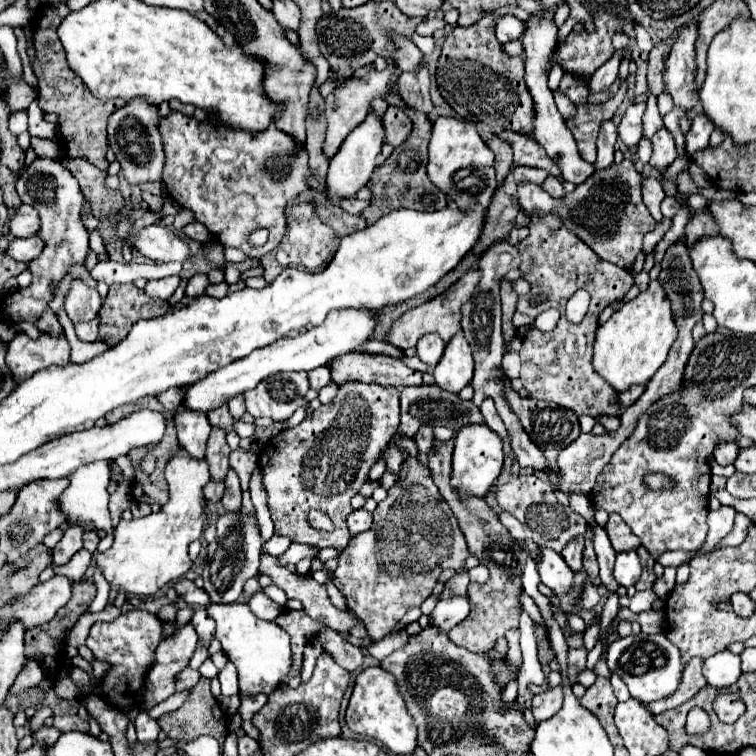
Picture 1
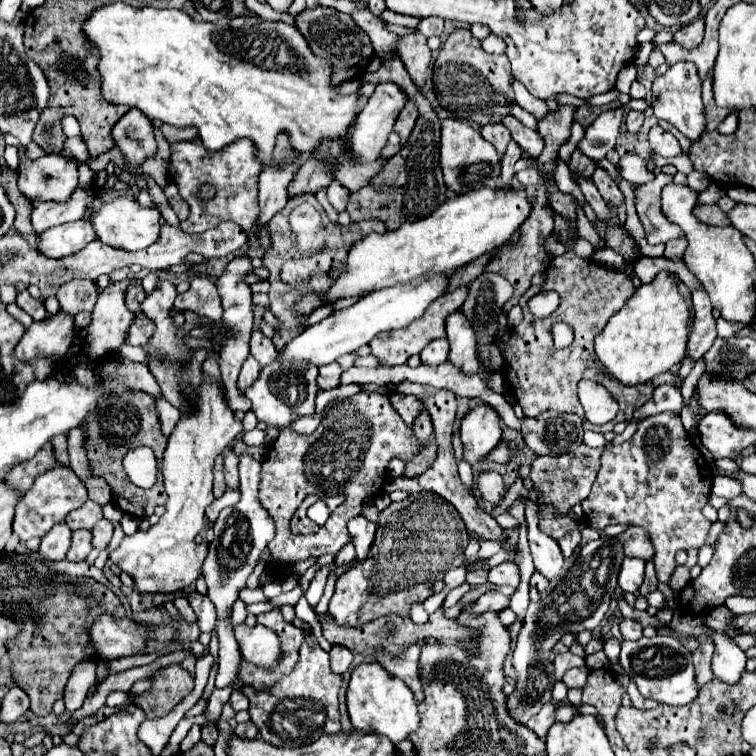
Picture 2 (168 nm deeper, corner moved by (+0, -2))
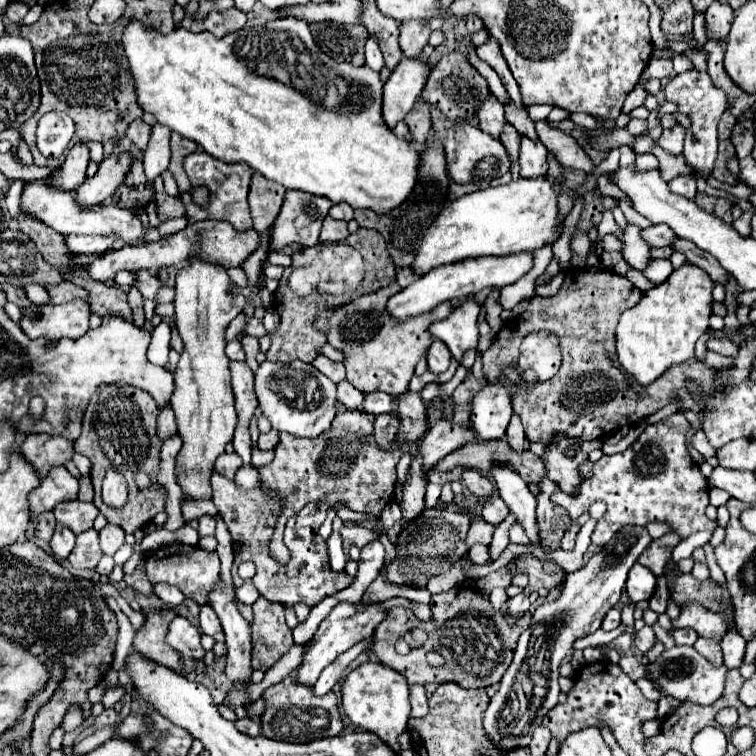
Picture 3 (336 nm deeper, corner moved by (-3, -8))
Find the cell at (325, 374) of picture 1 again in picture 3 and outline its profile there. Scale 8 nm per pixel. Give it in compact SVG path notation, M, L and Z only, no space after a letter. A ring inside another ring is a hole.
M347 380L337 384L337 398L341 404L345 404L351 410L359 410L365 412L363 408L363 392L359 392L355 386L351 386Z

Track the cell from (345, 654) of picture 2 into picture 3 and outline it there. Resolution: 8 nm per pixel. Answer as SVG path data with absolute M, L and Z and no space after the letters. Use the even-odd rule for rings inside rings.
M371 636L365 638L363 642L355 644L355 646L349 648L347 652L339 654L339 658L337 658L331 666L327 666L327 668L323 670L323 674L319 676L317 684L313 686L313 694L315 694L315 696L323 696L323 694L327 694L327 692L339 682L339 678L343 676L343 672L347 670L347 666L349 666L361 652L369 650L369 646L371 646Z

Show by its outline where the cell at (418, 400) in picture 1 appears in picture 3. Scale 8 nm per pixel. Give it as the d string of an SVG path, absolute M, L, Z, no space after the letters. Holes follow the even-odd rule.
M381 414L381 416L375 416L375 432L373 434L375 434L375 442L383 450L389 450L391 448L391 440L395 438L397 426L399 426L397 414Z

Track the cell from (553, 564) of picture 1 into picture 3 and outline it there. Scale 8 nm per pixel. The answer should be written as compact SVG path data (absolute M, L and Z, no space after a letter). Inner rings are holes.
M499 464L491 470L491 478L493 478L493 484L495 484L499 496L505 500L509 510L517 516L517 522L521 526L525 526L531 542L539 546L539 536L535 534L537 500L529 492L527 482L509 466L499 466Z

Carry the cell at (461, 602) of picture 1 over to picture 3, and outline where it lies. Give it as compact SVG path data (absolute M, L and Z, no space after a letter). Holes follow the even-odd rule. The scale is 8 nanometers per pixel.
M525 590L509 600L509 612L525 614L525 612L529 612L529 606L531 606L531 604L529 604L529 594L527 594Z

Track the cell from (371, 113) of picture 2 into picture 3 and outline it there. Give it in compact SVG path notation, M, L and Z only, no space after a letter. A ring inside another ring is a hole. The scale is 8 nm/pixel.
M403 58L395 66L383 90L383 116L389 126L403 120L417 102L417 96L427 84L431 68L433 66L429 60L423 58Z

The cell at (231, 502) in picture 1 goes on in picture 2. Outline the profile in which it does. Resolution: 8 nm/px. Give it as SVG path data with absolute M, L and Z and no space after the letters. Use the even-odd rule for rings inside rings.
M224 450L224 476L228 488L238 488L238 456L232 450Z

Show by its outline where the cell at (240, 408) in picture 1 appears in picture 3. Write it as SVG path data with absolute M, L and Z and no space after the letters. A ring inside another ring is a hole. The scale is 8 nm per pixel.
M245 336L245 338L241 340L241 344L243 344L245 354L247 354L247 364L251 366L251 370L257 370L259 364L257 364L257 360L255 360L255 354L259 352L259 338L255 338L255 336Z

